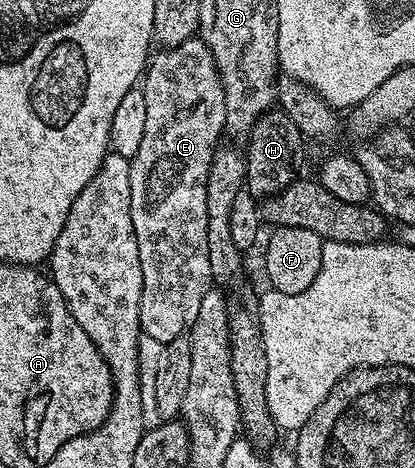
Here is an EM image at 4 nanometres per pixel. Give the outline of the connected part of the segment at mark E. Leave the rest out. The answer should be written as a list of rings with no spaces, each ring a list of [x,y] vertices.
[[[200,39],[184,41],[154,52],[143,74],[147,99],[147,124],[143,143],[130,160],[131,223],[139,243],[139,267],[143,267],[143,299],[139,299],[139,319],[142,334],[162,343],[186,336],[199,303],[214,284],[211,259],[207,259],[207,179],[211,159],[219,147],[217,141],[226,132],[225,91],[211,51]]]

